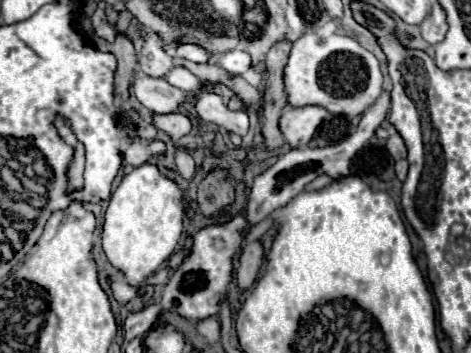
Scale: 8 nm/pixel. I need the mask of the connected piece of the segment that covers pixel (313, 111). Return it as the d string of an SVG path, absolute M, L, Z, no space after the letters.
M318 105L286 107L280 117L280 131L284 133L290 147L306 147L326 115L328 111Z

